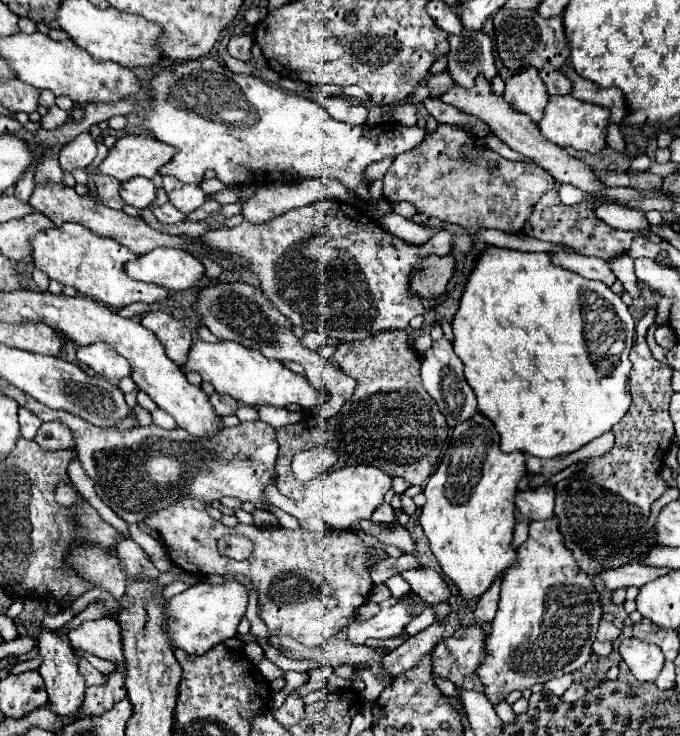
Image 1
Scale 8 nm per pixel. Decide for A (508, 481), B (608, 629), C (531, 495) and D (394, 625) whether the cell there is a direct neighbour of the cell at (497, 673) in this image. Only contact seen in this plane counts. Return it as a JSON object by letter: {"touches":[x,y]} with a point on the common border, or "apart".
{"A":{"touches":[510,564]},"B":{"touches":[597,629]},"C":{"touches":[542,520]},"D":"apart"}

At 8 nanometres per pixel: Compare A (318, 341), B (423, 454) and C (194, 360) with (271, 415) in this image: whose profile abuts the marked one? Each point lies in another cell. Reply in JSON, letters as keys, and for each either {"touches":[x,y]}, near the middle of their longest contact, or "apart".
{"A":"apart","B":{"touches":[290,423]},"C":{"touches":[272,405]}}

